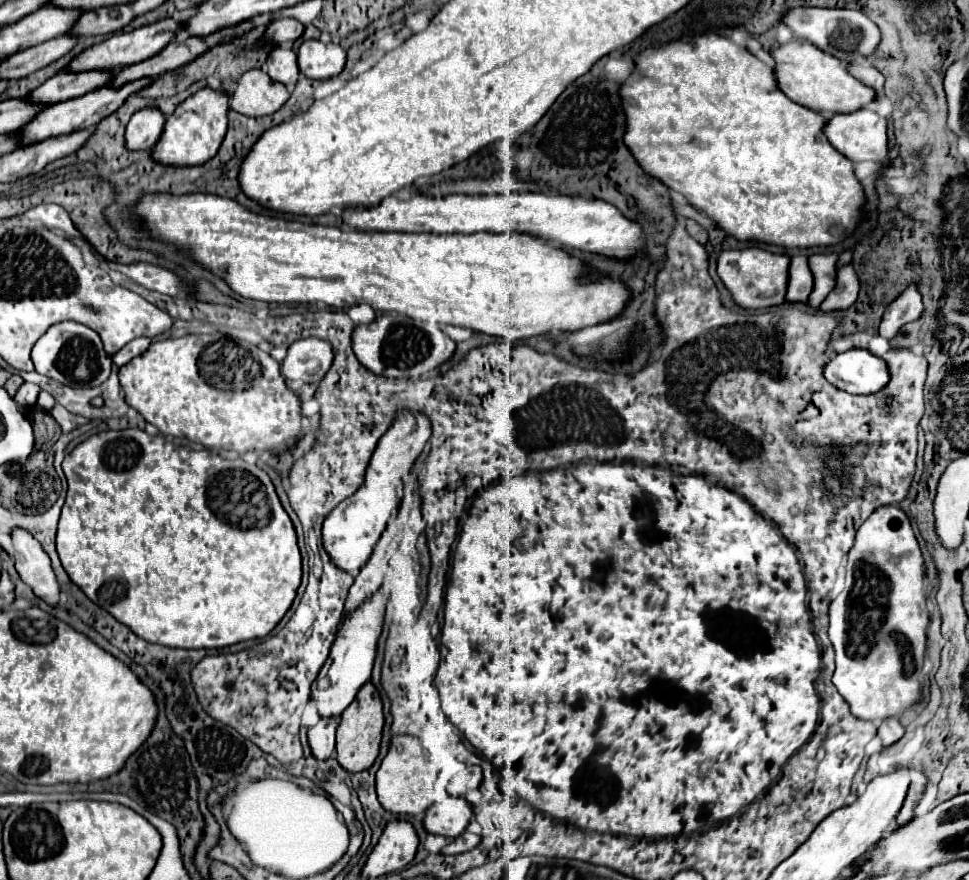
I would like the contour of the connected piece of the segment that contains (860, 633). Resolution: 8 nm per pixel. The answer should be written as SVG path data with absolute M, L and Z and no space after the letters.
M885 505L885 507L879 507L875 509L869 518L857 531L855 535L855 543L849 551L849 557L847 557L847 581L845 581L845 589L831 601L829 605L829 637L831 637L831 643L835 647L835 663L837 663L837 669L835 669L835 675L833 675L833 683L835 687L839 689L839 693L843 695L843 699L849 703L851 707L851 713L863 721L883 721L883 719L889 719L889 717L897 717L905 707L909 705L915 705L921 701L923 693L921 693L921 681L919 681L919 673L921 673L921 667L923 667L923 653L925 653L925 641L927 641L927 625L931 621L929 617L929 611L927 611L927 605L925 605L925 559L923 559L923 553L919 549L919 543L915 539L915 533L911 529L911 523L909 523L909 517L903 513L901 507L895 507L895 505Z

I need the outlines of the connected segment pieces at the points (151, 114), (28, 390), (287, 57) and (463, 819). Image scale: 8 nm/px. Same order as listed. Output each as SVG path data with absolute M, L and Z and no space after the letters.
M145 107L139 109L129 125L127 125L127 133L125 133L125 141L127 141L127 149L151 149L165 127L165 117L157 107Z
M23 383L21 389L19 389L19 395L17 395L17 403L33 407L37 403L37 395L39 395L39 385L35 385L35 383Z
M277 45L271 49L265 69L273 81L283 83L289 91L293 91L297 79L299 79L299 67L297 67L297 55L287 45Z
M447 797L445 801L433 803L425 811L423 827L427 833L443 837L459 837L473 815L471 805L463 797Z

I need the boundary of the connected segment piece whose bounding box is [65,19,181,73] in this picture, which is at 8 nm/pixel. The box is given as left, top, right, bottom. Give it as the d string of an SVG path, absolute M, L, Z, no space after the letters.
M165 19L165 21L157 21L153 25L145 25L145 27L133 29L129 33L111 35L109 39L105 39L101 43L95 43L89 49L81 51L77 57L73 57L73 61L65 67L65 71L67 73L81 73L81 71L119 71L119 69L123 69L127 65L145 61L145 59L157 55L175 37L173 33L179 31L177 27L181 27L179 21Z

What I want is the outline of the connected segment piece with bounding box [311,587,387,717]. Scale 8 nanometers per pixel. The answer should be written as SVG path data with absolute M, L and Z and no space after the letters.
M381 587L377 595L367 599L357 611L353 611L353 615L349 615L341 623L329 659L325 661L323 669L319 671L319 677L311 685L311 699L317 703L317 711L321 717L339 717L349 707L349 703L353 703L357 691L371 679L377 639L383 627L385 601L387 601L387 593Z

